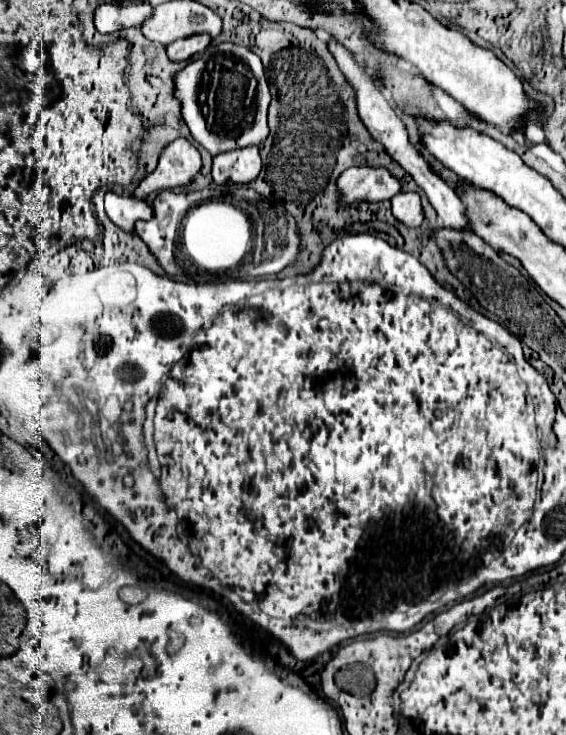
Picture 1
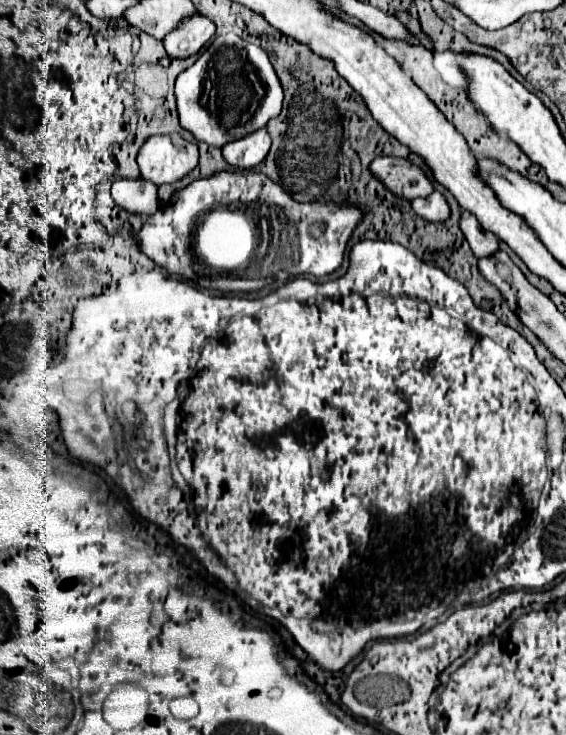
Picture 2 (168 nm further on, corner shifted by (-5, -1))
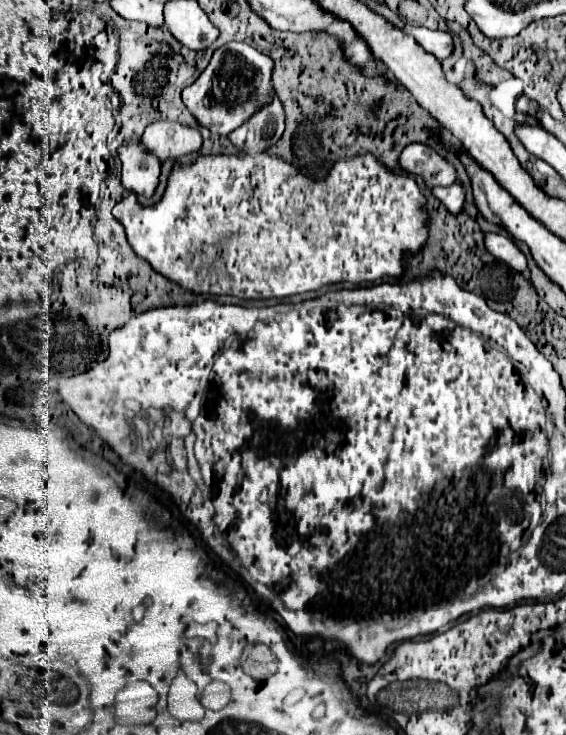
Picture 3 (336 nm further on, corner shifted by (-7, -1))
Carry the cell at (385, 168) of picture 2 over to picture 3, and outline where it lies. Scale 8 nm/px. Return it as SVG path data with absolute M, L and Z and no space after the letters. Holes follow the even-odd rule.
M412 142L402 150L400 164L406 172L422 176L430 188L450 186L456 182L456 168L426 144Z

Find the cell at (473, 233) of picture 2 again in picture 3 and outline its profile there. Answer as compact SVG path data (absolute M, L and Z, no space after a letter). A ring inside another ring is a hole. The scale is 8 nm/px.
M486 234L486 248L492 256L496 256L502 262L508 262L510 268L524 272L528 262L524 252L516 246L516 242L508 236L500 236L500 234Z

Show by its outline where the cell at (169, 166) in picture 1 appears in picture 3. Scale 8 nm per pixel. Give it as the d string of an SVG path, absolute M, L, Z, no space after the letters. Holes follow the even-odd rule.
M152 122L142 136L146 148L156 154L162 162L166 158L178 160L190 152L200 150L202 136L200 130L190 128L180 122Z

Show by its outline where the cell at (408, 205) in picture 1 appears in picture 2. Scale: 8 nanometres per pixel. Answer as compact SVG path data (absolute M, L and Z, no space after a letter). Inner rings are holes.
M434 192L426 198L416 198L410 204L420 218L426 218L426 222L444 222L450 216L450 208L440 192Z

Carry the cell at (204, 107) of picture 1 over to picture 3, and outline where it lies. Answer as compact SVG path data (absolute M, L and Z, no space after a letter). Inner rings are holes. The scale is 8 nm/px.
M230 42L218 48L200 78L182 90L182 100L204 128L226 136L242 126L260 106L270 102L270 90L272 60L246 42Z

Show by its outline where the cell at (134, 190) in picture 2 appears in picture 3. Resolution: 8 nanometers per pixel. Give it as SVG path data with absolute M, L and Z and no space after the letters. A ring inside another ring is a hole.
M142 142L120 146L118 156L122 160L122 186L140 196L152 196L158 186L160 160L148 154Z

